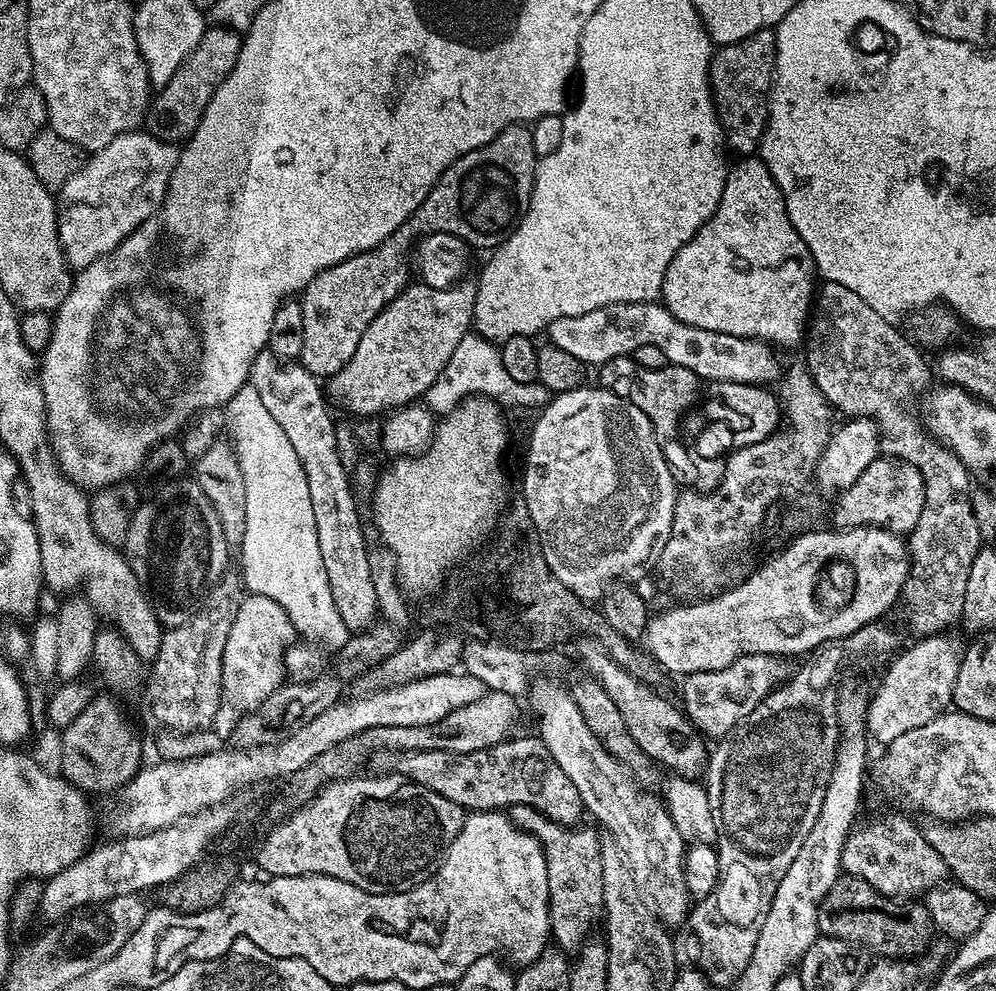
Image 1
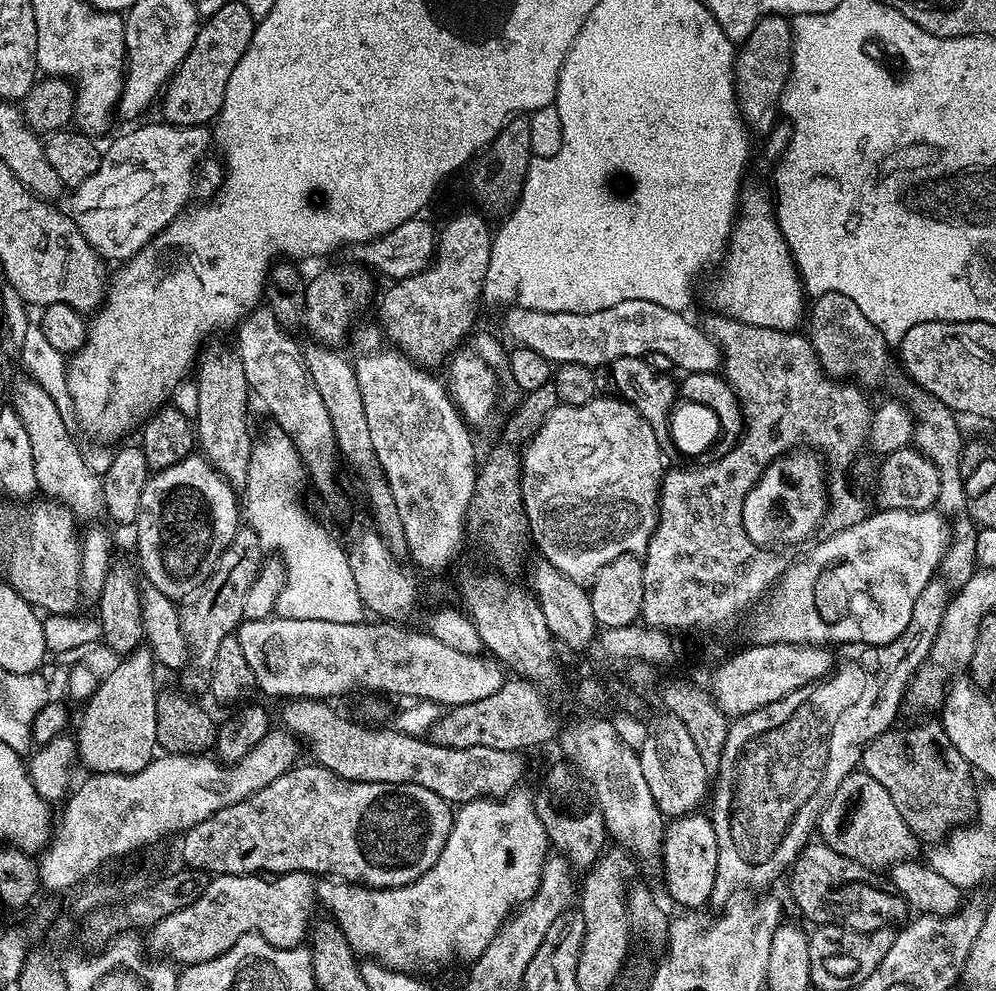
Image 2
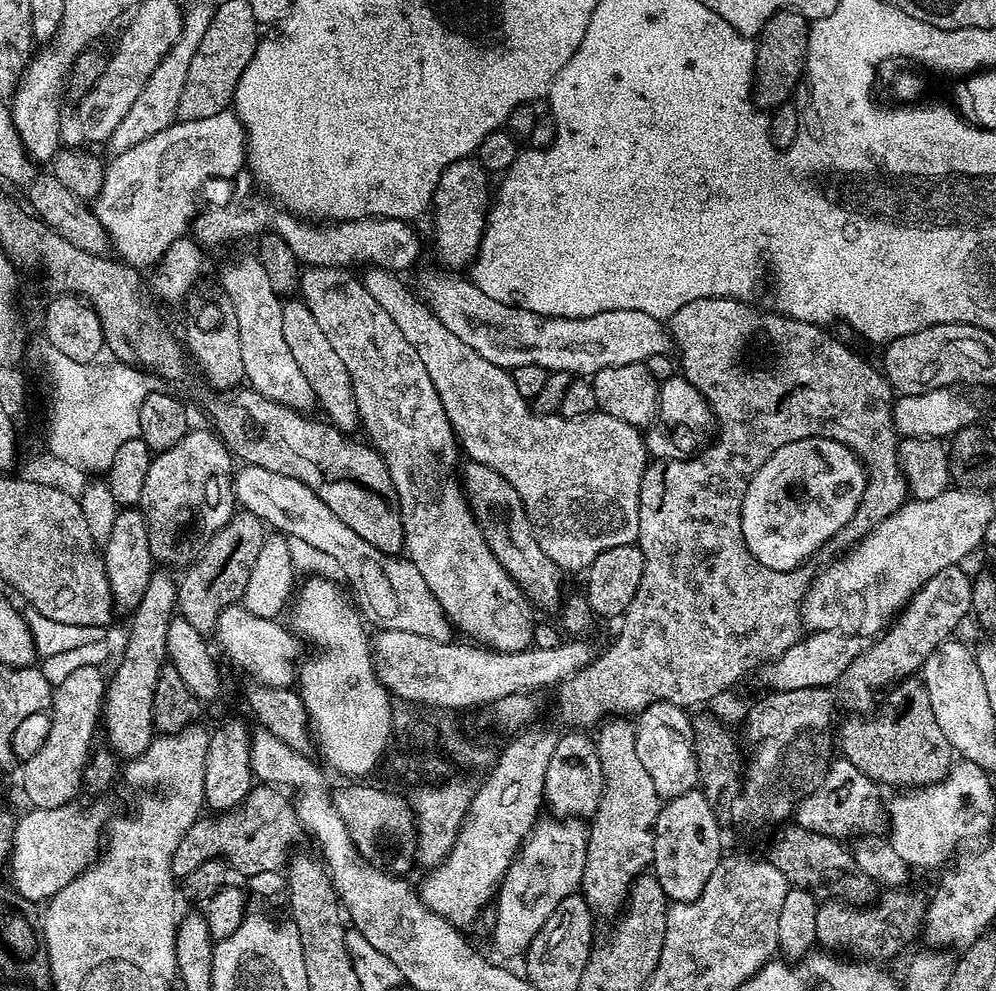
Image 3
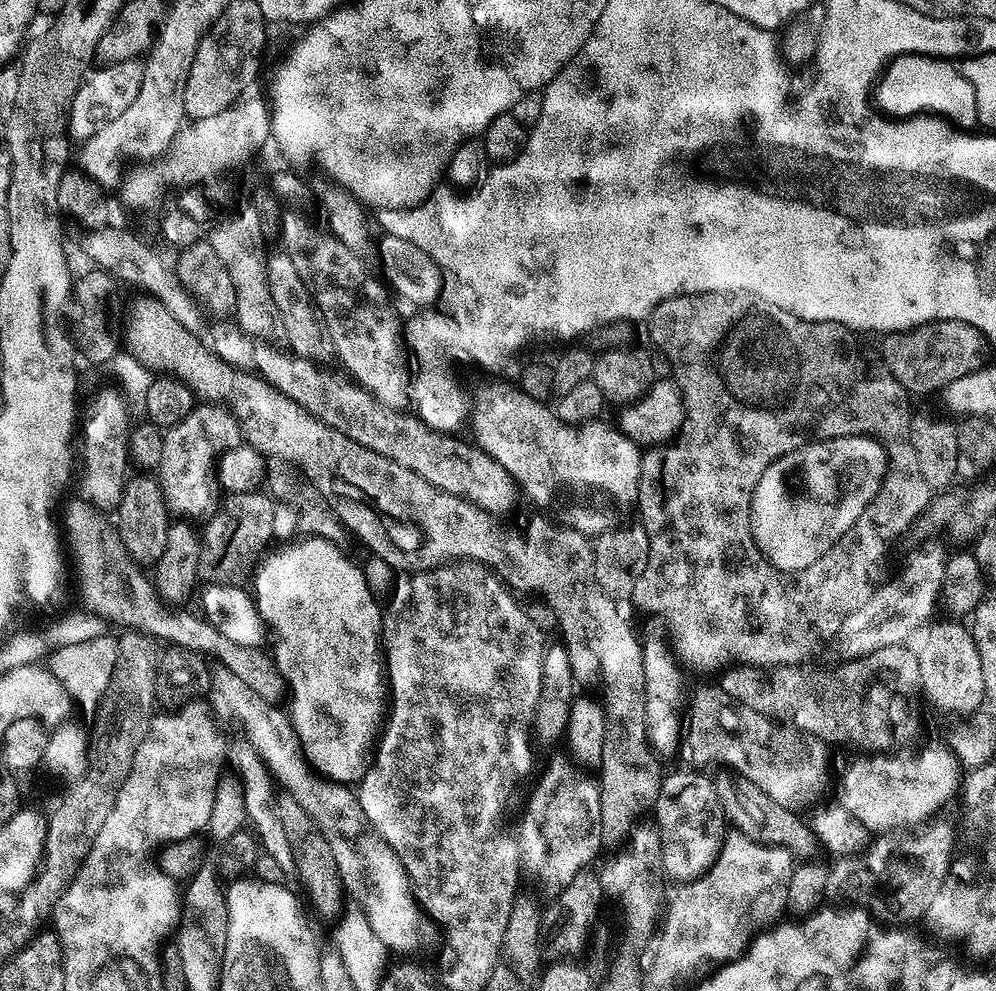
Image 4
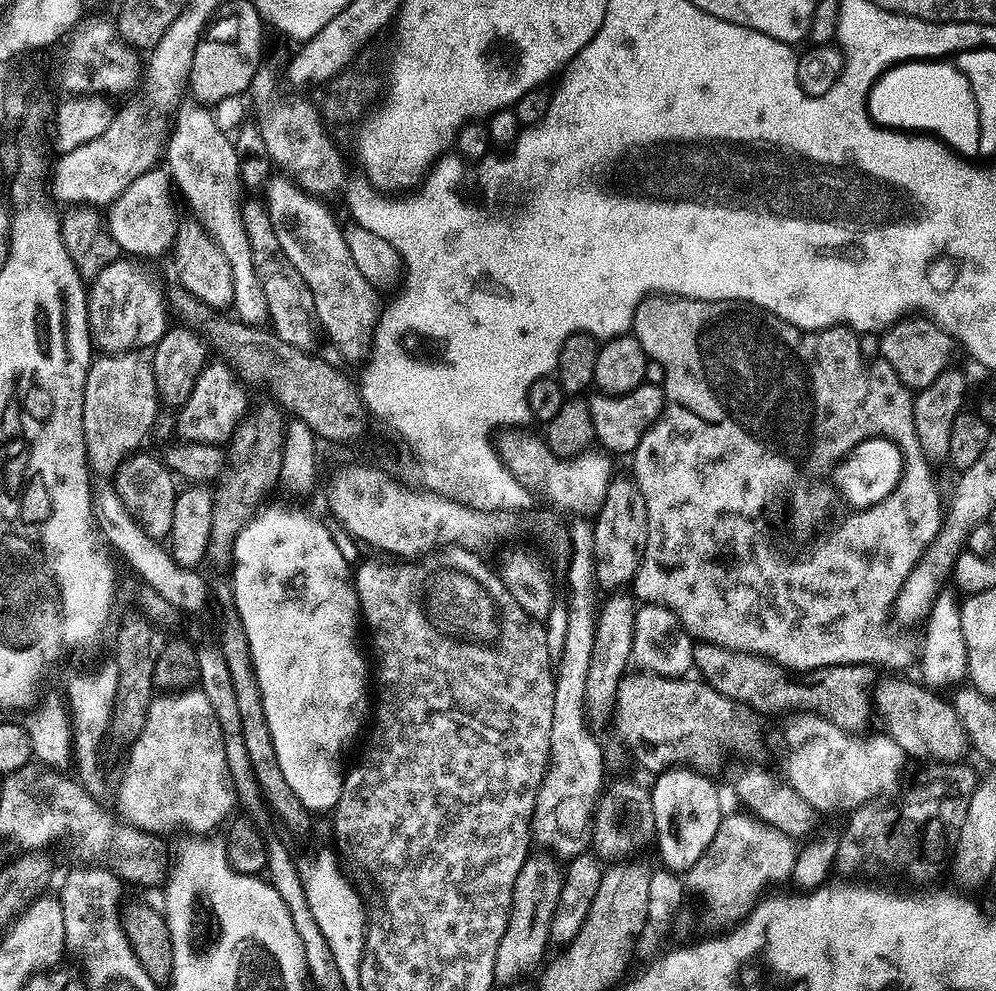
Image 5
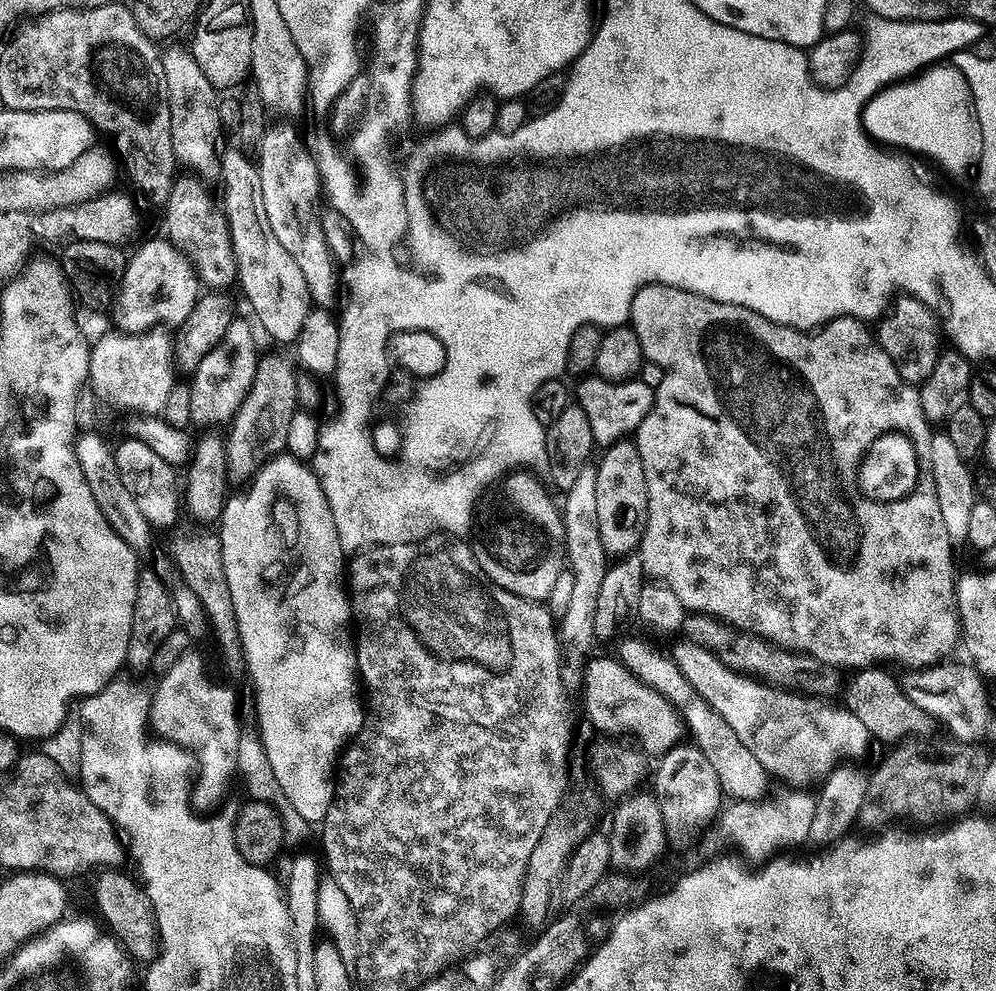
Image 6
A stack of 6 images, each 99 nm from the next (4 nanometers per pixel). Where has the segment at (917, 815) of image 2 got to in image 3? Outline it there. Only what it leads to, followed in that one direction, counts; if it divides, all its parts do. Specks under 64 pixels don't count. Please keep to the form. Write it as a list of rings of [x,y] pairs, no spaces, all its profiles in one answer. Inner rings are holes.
[[[905,678],[887,696],[888,709],[880,714],[880,724],[872,724],[872,728],[838,728],[838,748],[844,751],[843,759],[854,762],[871,780],[893,784],[896,790],[940,783],[952,769],[954,751],[934,718],[923,679]]]

